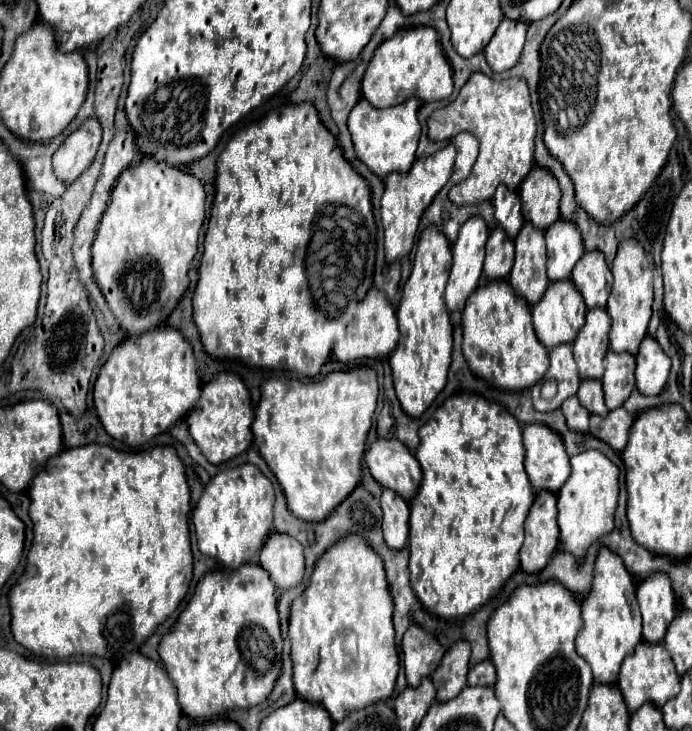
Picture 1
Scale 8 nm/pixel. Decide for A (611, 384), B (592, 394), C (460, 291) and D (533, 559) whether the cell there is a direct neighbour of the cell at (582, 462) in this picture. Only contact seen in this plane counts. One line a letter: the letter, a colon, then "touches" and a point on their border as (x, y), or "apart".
A: apart
B: apart
C: apart
D: touches (557, 521)

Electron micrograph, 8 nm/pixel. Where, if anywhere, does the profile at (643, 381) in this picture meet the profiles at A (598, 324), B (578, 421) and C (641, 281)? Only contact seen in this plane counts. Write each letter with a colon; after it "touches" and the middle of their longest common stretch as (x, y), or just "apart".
A: apart
B: apart
C: touches (641, 343)

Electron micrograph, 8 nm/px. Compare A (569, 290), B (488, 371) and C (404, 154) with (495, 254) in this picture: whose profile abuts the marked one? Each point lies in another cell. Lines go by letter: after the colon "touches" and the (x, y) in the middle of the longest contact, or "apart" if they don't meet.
A: apart
B: touches (495, 280)
C: apart

